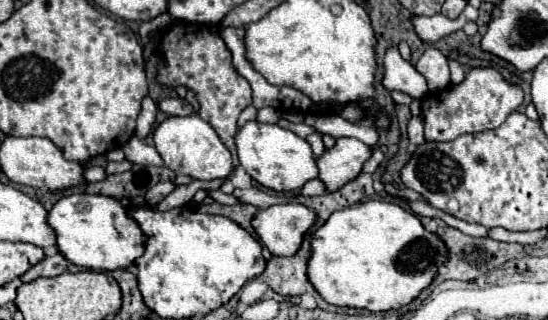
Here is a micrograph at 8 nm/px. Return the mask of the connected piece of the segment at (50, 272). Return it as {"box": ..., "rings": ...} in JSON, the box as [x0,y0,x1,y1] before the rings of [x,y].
{"box":[21,249,67,283],"rings":[[[45,249],[45,257],[37,265],[33,265],[25,275],[21,275],[21,281],[29,283],[37,277],[55,277],[55,275],[61,275],[63,271],[67,271],[67,259],[59,251],[47,253]]]}

